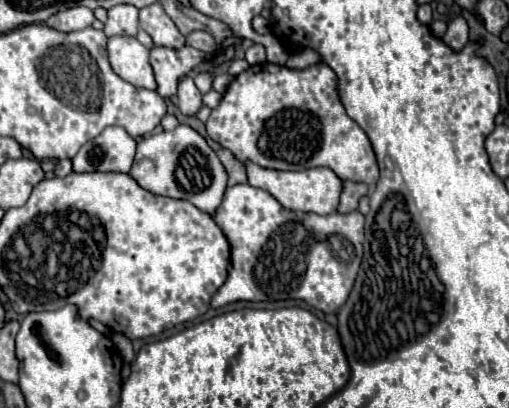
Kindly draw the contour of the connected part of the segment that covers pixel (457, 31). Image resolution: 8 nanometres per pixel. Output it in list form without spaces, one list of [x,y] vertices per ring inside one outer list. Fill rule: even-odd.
[[[457,16],[447,24],[447,32],[443,36],[443,42],[453,50],[461,50],[469,42],[469,26],[463,16]]]

